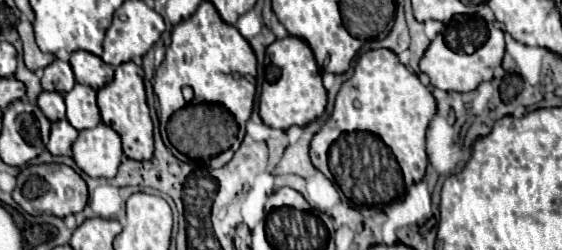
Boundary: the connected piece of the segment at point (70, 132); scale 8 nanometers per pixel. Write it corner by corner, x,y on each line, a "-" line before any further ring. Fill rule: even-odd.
67,119
52,123
50,138
46,144
46,149
52,155
70,155
72,145
77,139
79,132
70,127

